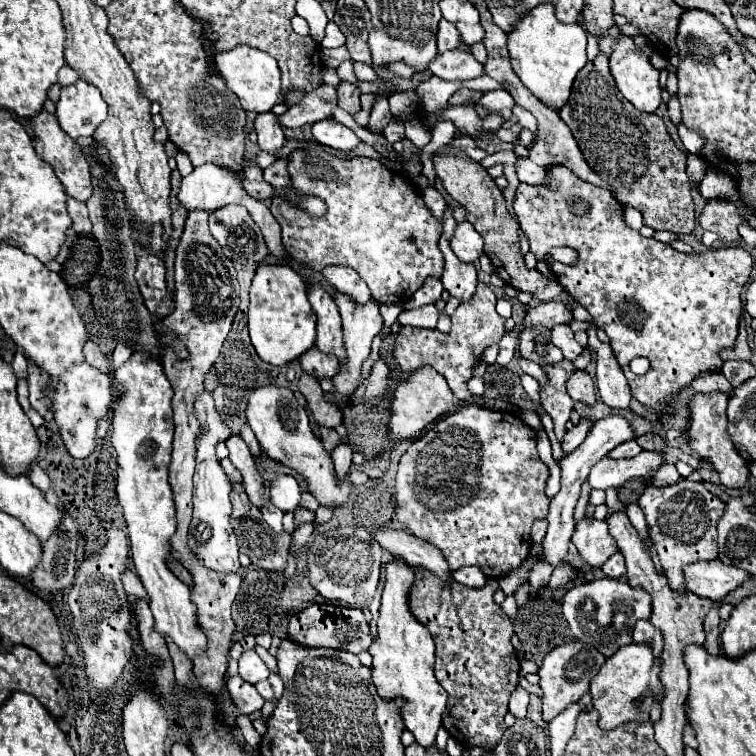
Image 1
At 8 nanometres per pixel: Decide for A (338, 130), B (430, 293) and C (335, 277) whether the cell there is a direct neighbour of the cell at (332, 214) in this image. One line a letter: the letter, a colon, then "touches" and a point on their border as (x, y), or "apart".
A: touches (322, 143)
B: touches (421, 286)
C: touches (358, 274)

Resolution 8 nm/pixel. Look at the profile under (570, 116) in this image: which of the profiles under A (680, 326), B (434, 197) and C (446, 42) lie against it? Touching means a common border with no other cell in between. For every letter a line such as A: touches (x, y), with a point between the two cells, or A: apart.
A: touches (615, 198)
B: apart
C: apart

